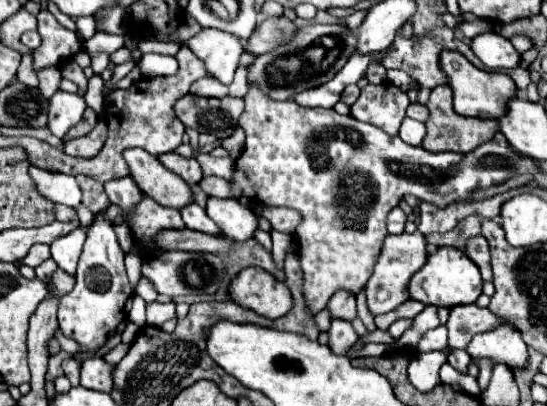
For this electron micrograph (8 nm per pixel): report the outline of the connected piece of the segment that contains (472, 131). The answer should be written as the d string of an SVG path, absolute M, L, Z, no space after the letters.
M438 86L432 90L430 100L426 102L426 108L430 112L428 120L426 120L426 136L422 142L422 148L430 150L430 152L458 152L458 154L468 154L472 150L476 150L480 144L486 144L494 138L494 134L498 132L498 122L496 120L482 120L482 118L464 118L458 116L452 110L452 88L448 86Z

